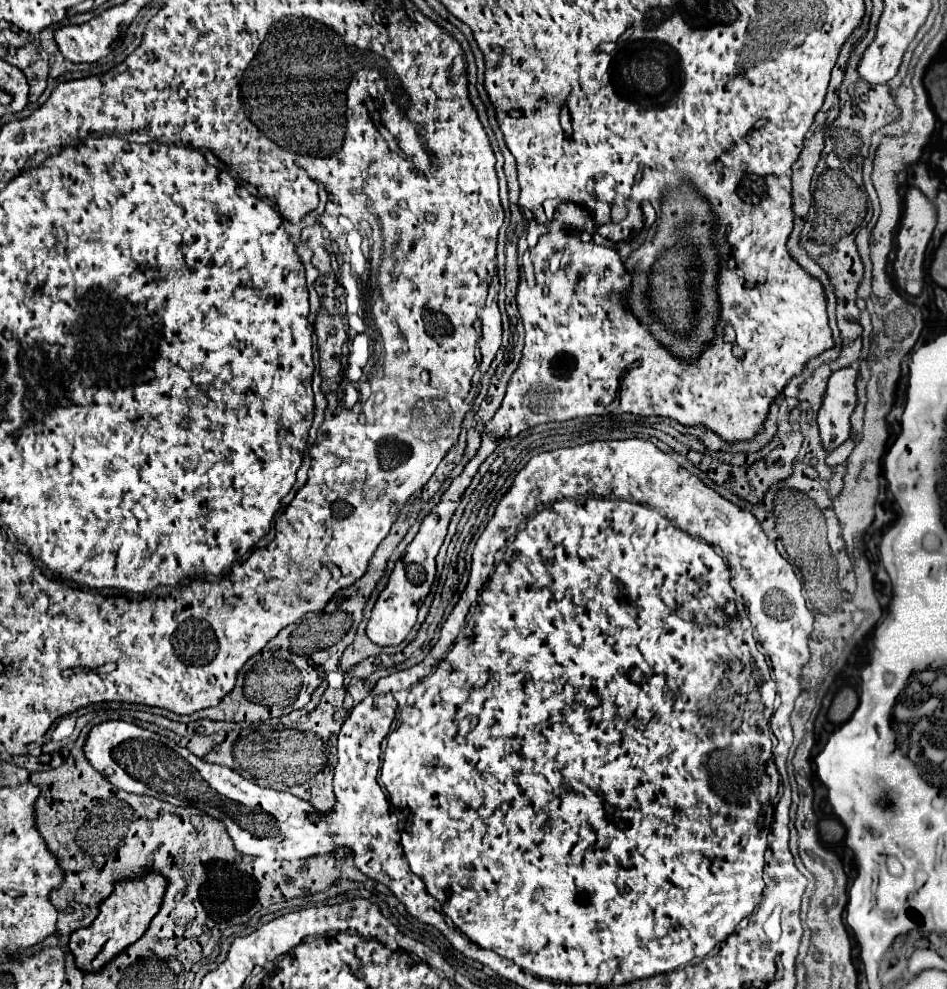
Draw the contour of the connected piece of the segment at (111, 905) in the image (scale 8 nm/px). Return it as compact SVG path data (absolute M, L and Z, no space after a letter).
M149 875L149 877L143 877L143 879L119 881L115 885L113 895L107 897L103 901L103 905L99 907L99 915L95 917L95 921L89 927L77 929L71 935L69 949L71 949L73 957L75 957L75 965L81 971L97 973L113 957L117 957L125 947L135 943L147 931L151 919L159 911L165 887L167 887L167 881L161 875Z

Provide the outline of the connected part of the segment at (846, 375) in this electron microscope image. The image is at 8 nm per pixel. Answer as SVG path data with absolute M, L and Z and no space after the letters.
M845 367L835 371L827 383L823 405L817 417L821 439L827 451L833 451L835 447L839 447L839 443L849 439L849 417L857 407L857 377L859 371L855 367Z

